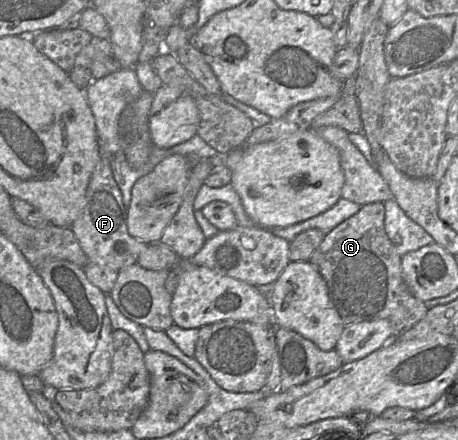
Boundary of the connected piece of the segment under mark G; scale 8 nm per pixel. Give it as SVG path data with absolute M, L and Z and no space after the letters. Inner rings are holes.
M384 204L362 205L353 216L328 232L309 262L324 279L330 301L344 326L363 321L388 320L394 336L413 327L427 312L425 303L409 291L402 272L401 256L384 231Z

